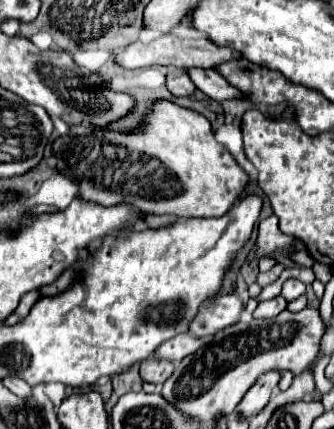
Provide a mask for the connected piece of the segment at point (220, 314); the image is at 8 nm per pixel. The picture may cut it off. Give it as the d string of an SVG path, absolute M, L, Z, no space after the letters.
M235 293L217 295L203 303L203 309L199 309L195 321L191 321L189 331L197 337L213 337L229 325L235 325L243 311L243 301Z

